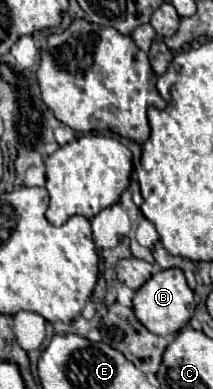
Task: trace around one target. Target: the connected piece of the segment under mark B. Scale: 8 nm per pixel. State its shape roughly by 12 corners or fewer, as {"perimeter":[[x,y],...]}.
{"perimeter":[[179,268],[153,274],[133,298],[137,320],[173,338],[195,314]]}

